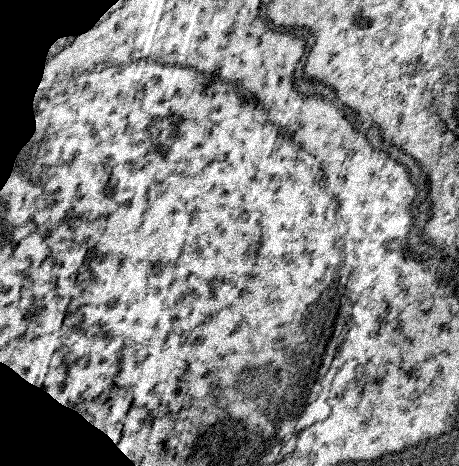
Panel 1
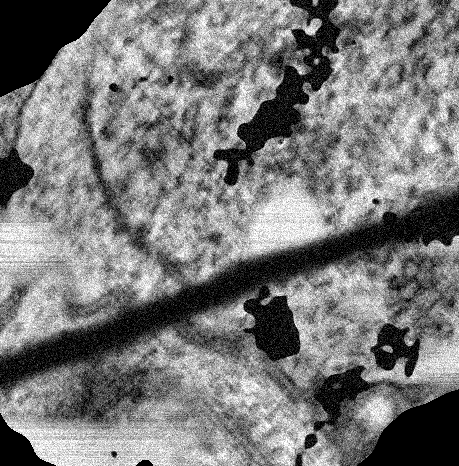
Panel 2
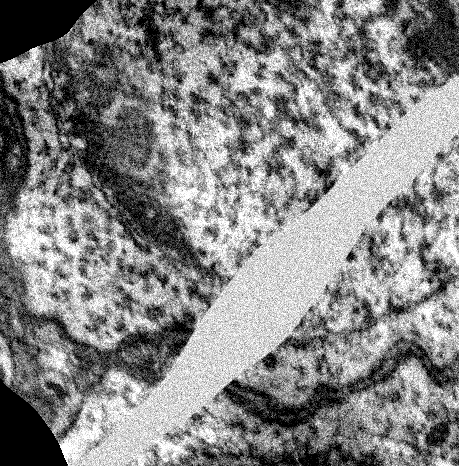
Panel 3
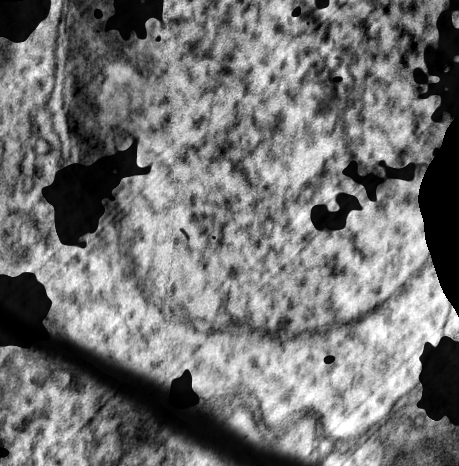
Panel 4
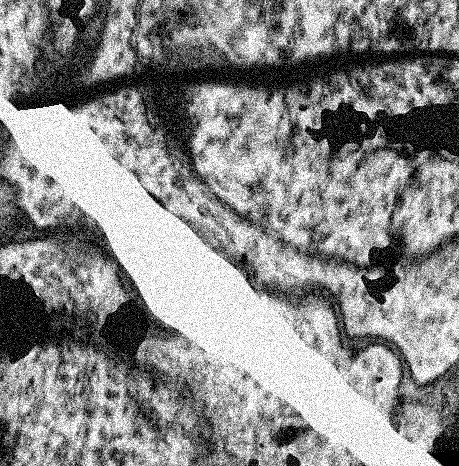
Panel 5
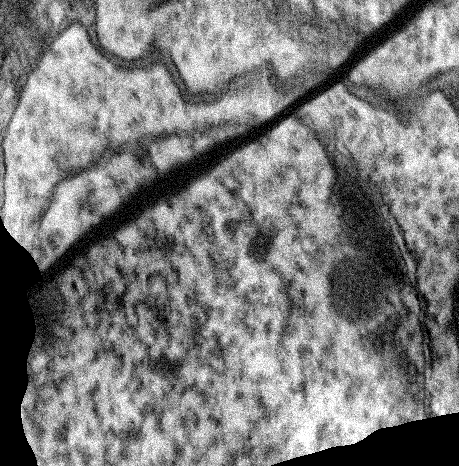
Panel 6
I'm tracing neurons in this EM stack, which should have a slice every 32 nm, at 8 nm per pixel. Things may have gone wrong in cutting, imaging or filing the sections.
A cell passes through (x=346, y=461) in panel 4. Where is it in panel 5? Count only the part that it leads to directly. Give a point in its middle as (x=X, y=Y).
(x=419, y=433)

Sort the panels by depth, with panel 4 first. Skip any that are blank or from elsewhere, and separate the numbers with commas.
4, 2, 1, 3, 5, 6

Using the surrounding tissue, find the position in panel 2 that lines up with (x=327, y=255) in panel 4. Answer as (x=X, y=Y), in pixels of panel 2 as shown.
(x=165, y=151)

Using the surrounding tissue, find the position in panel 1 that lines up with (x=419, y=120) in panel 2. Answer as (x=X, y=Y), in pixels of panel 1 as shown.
(x=144, y=388)

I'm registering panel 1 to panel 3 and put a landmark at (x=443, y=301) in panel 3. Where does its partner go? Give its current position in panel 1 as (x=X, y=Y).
(x=240, y=74)

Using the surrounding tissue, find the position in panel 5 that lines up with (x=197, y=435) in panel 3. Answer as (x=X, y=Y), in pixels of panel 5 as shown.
(x=74, y=297)

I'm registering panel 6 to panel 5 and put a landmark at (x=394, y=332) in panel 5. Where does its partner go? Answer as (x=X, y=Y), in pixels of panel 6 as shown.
(x=115, y=76)

